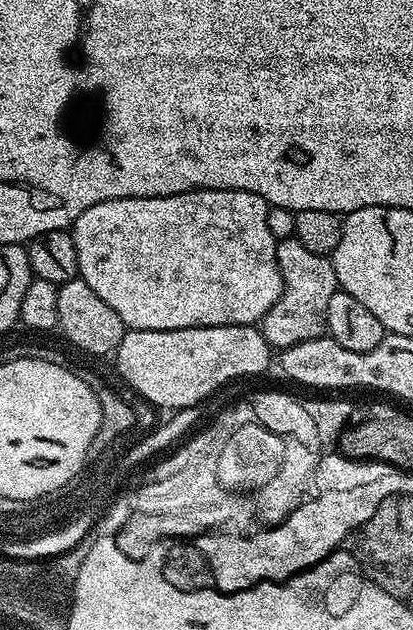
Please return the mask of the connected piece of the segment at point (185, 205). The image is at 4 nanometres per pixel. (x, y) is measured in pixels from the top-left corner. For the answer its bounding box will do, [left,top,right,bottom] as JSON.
[72,189,282,329]

